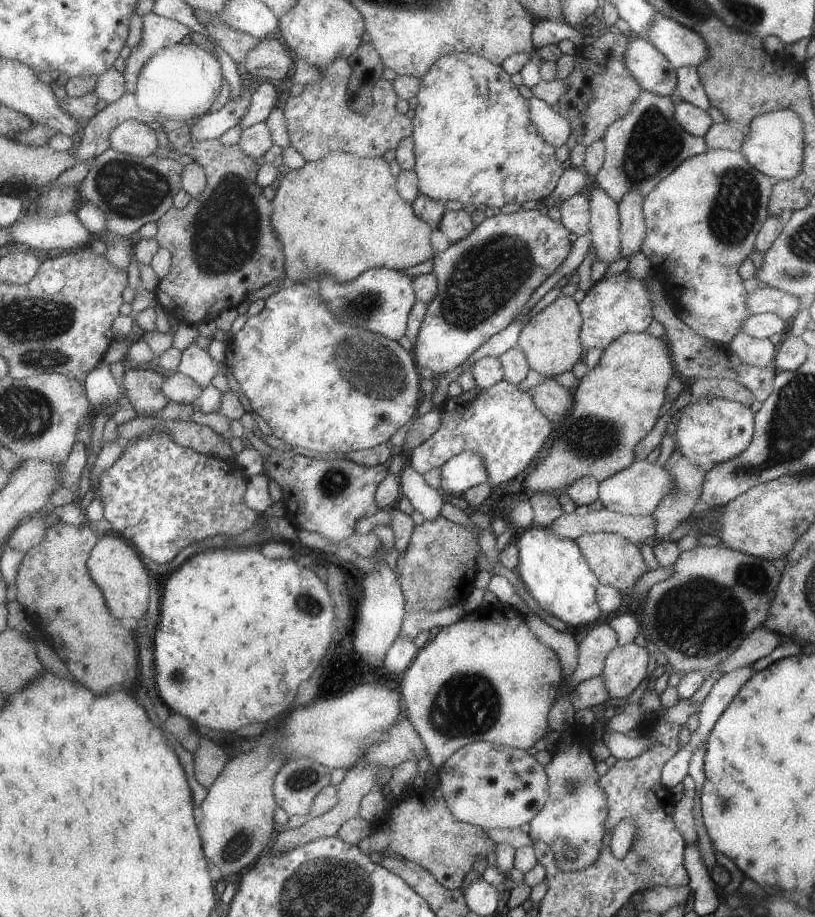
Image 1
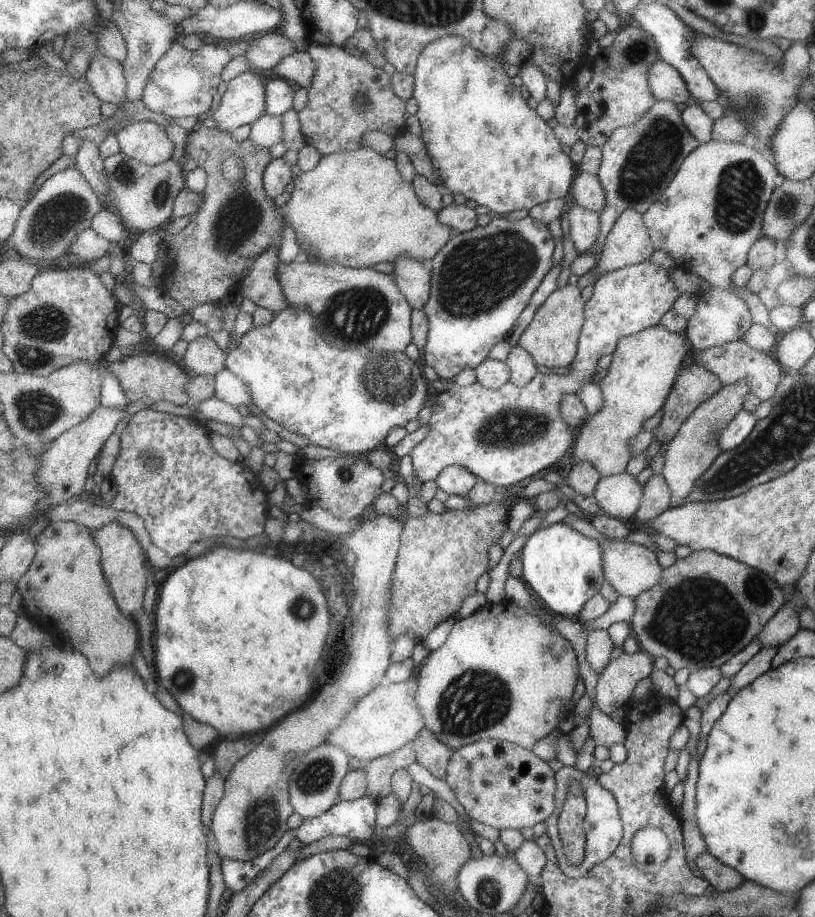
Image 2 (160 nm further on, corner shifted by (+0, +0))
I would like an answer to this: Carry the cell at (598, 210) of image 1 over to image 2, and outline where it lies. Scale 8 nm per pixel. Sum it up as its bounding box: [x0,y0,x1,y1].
[569,172,605,214]

